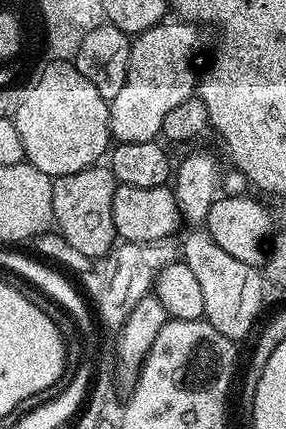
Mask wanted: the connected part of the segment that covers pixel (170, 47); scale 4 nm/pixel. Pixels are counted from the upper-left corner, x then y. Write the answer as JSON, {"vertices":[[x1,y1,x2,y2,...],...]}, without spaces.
{"vertices":[[163,21,133,36,124,85,110,105,110,133,119,143,155,141,161,136,164,117,180,101,188,101,196,91,194,54,202,43,197,26,189,21]]}

